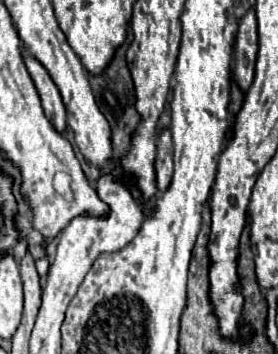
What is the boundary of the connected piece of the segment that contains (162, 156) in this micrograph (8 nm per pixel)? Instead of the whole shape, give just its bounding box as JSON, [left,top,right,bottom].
[155,128,173,192]

